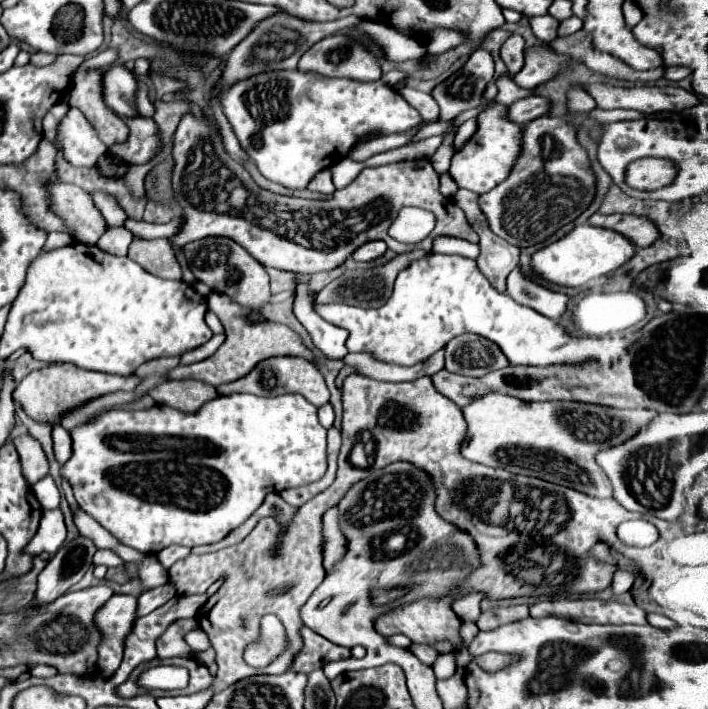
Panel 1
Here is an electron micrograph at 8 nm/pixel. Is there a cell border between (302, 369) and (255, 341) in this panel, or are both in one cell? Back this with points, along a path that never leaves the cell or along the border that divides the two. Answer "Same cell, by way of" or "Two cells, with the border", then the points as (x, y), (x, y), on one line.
Two cells, with the border (222, 385), (249, 376), (249, 373), (252, 373), (253, 369), (257, 368), (257, 365), (273, 357), (302, 357), (310, 361), (310, 363), (314, 363)

